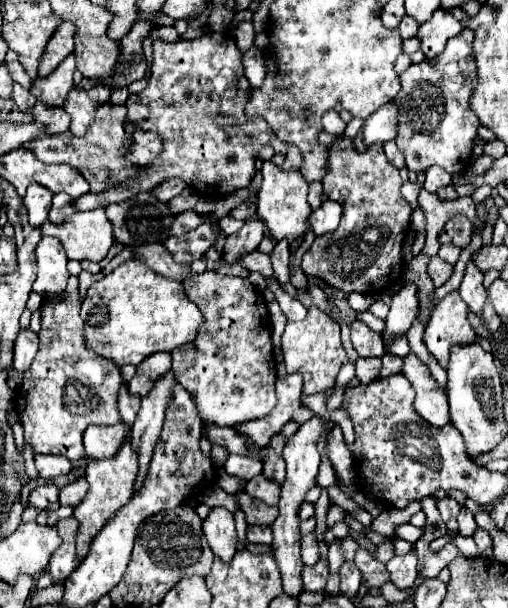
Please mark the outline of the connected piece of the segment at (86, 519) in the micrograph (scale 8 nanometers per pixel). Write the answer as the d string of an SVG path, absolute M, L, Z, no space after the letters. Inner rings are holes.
M129 440L123 444L121 452L113 460L99 460L87 466L85 480L89 482L89 492L81 504L75 506L75 518L79 520L79 532L77 532L77 556L83 560L89 552L89 546L93 538L101 532L101 528L119 512L121 506L125 506L133 494L133 484L137 476L137 454L133 452Z

